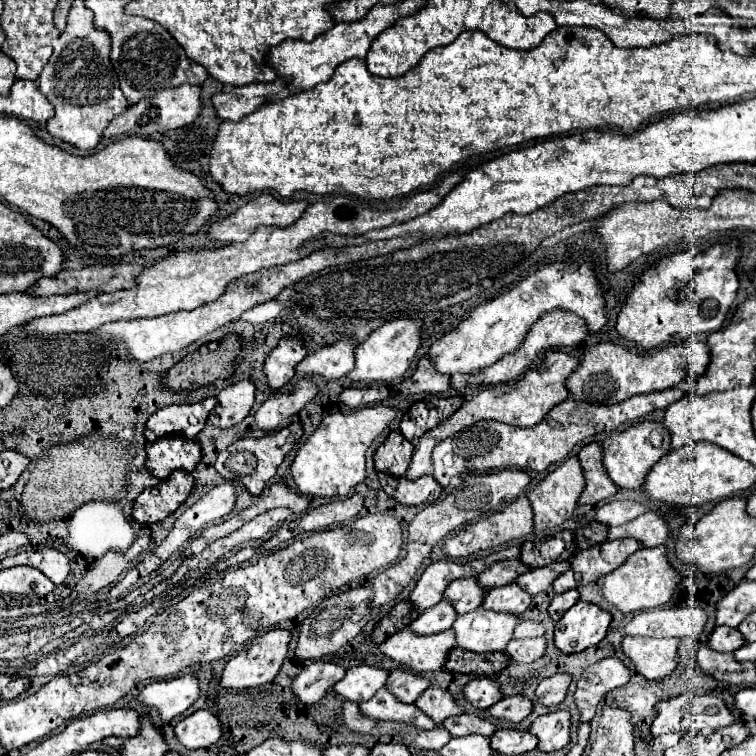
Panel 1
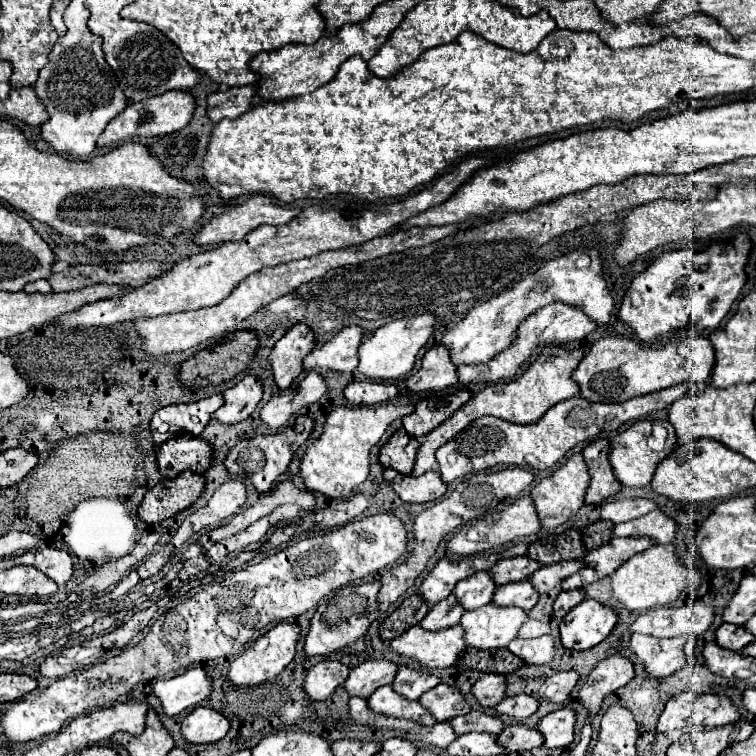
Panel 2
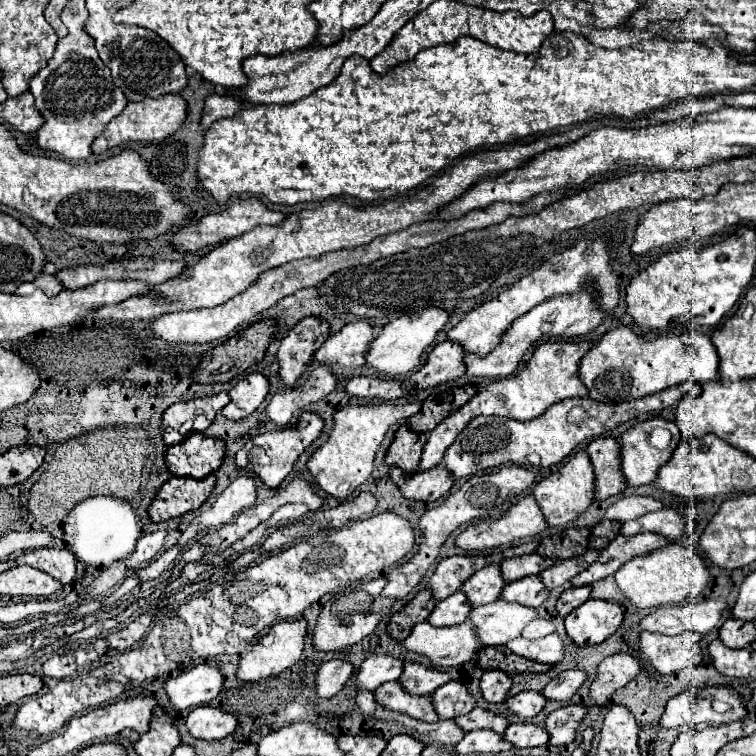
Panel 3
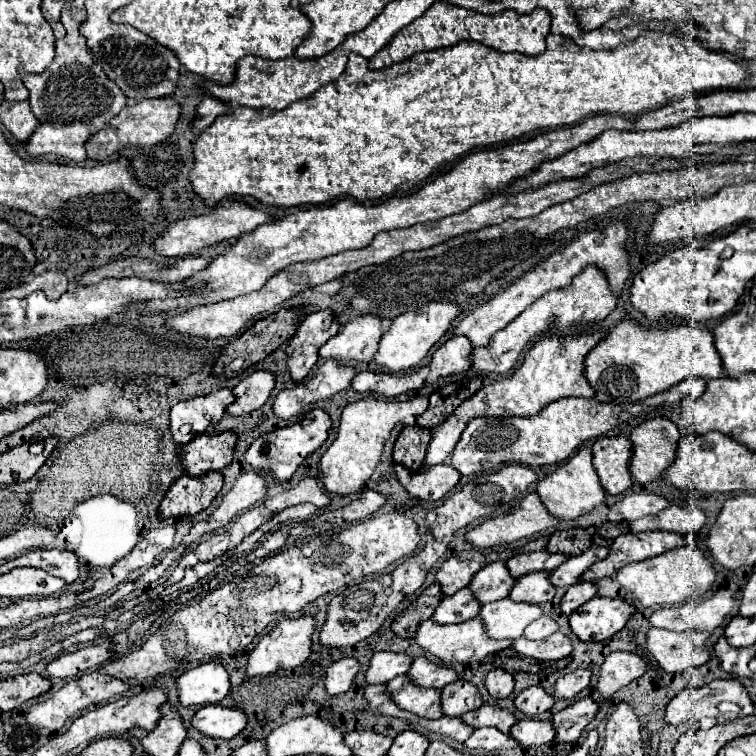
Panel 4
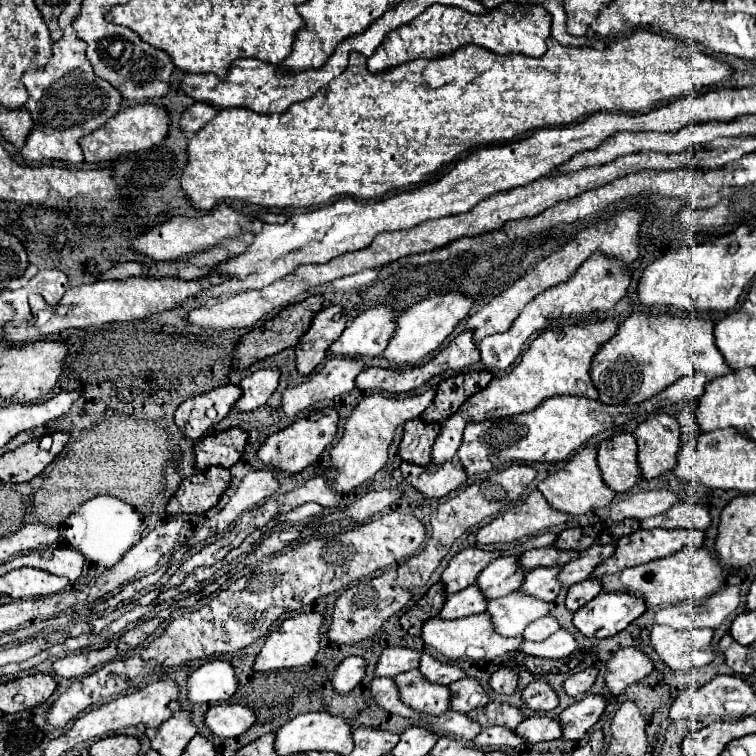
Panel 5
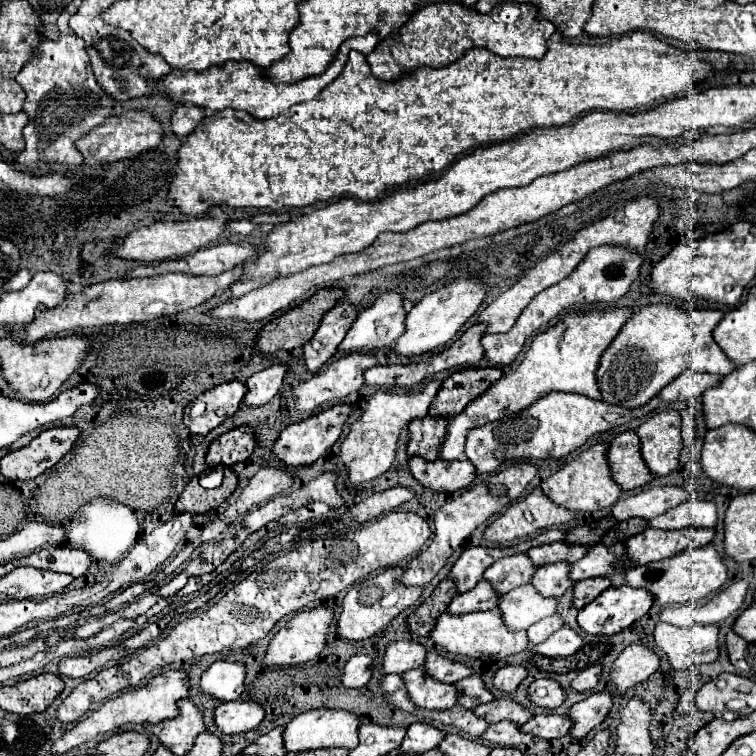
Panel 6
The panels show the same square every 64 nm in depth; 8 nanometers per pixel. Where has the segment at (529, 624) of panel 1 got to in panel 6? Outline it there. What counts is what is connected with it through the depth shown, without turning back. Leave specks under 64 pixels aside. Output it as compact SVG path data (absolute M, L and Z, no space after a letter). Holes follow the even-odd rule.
M552 614L552 616L548 616L548 618L544 618L544 620L536 622L536 624L532 624L528 628L528 638L530 638L532 644L540 644L540 642L548 640L548 636L552 636L556 630L560 630L562 624L564 622L562 622L560 614Z

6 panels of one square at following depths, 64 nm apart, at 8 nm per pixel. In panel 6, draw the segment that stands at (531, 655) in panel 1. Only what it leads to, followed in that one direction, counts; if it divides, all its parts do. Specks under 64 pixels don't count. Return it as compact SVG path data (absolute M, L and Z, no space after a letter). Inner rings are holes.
M562 626L558 632L554 632L546 642L532 646L532 652L542 654L542 656L572 656L574 652L578 652L584 646L584 640L578 636L578 632L574 632L570 626Z

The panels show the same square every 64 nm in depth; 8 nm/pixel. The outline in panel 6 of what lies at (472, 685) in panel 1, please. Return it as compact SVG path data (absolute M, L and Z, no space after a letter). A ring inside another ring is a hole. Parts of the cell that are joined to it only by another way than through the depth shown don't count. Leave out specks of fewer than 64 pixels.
M504 666L494 676L494 686L506 694L512 694L518 684L528 676L524 666Z

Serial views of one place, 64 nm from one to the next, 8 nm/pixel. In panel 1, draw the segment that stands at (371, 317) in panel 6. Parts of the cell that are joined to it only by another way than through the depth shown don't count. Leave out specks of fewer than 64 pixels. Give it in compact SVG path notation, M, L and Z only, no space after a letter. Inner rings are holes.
M344 336L338 342L308 354L296 366L296 374L298 376L320 374L326 380L342 378L354 368L354 348L356 348L356 340L350 336Z

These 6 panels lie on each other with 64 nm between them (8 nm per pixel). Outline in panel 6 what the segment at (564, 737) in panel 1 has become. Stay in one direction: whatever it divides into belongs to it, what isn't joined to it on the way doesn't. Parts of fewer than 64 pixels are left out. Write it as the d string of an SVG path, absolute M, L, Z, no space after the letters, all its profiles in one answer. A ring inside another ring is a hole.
M596 692L590 698L574 704L570 708L570 718L574 720L574 728L570 730L570 736L582 740L592 728L604 722L608 712L612 710L612 694L610 692Z

